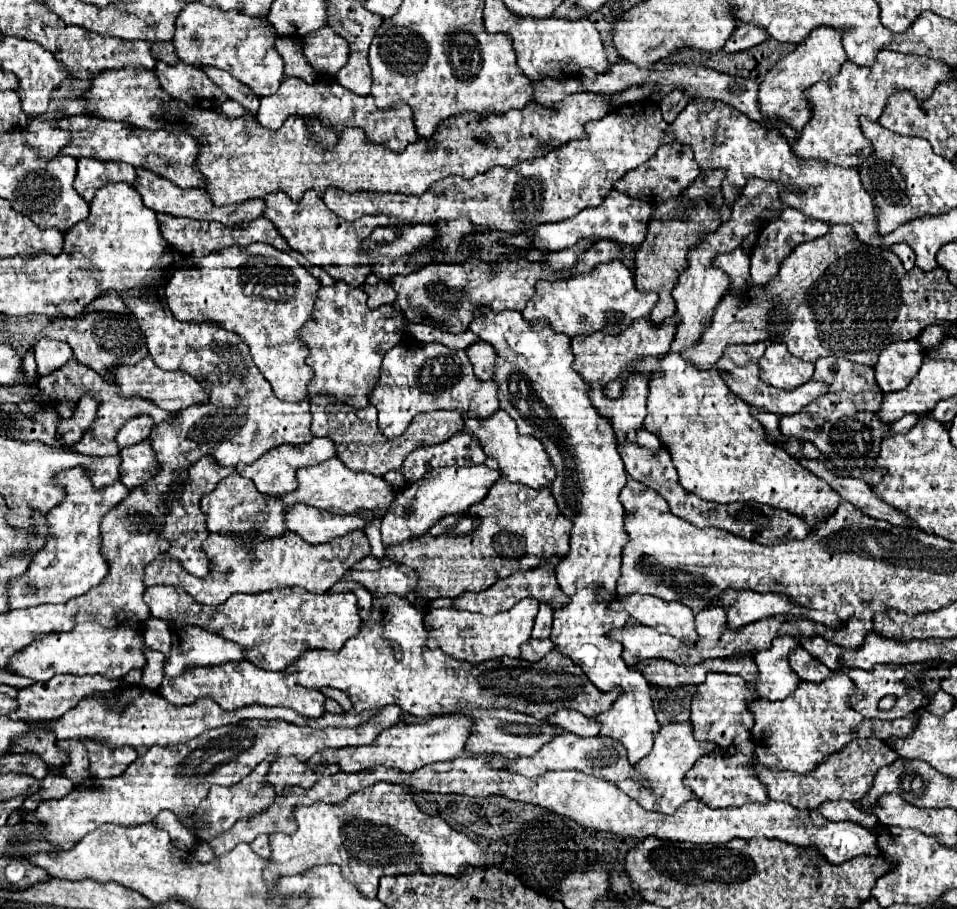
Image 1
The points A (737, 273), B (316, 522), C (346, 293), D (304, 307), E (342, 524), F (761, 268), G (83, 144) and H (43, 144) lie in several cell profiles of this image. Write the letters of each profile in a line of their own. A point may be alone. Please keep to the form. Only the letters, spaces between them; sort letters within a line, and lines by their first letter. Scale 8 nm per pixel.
A
B E
C
D
F
G
H

